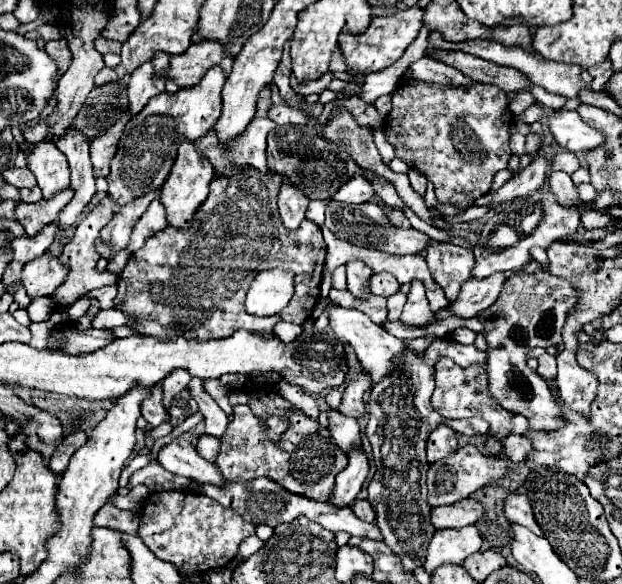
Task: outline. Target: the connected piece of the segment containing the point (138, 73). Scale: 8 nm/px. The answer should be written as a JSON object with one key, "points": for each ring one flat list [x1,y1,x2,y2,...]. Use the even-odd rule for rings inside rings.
{"points":[[159,52,159,54,155,54,153,60,149,60,147,64,141,64,131,74,129,84,127,84,131,116,141,112,153,96,157,96,165,90,165,76,161,76,159,72,165,72,167,66,169,66,169,54]]}

